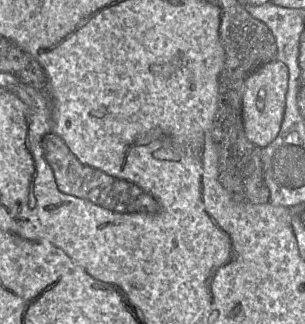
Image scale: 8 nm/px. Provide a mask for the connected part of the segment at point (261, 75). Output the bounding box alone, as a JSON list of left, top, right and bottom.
[242,60,288,147]

